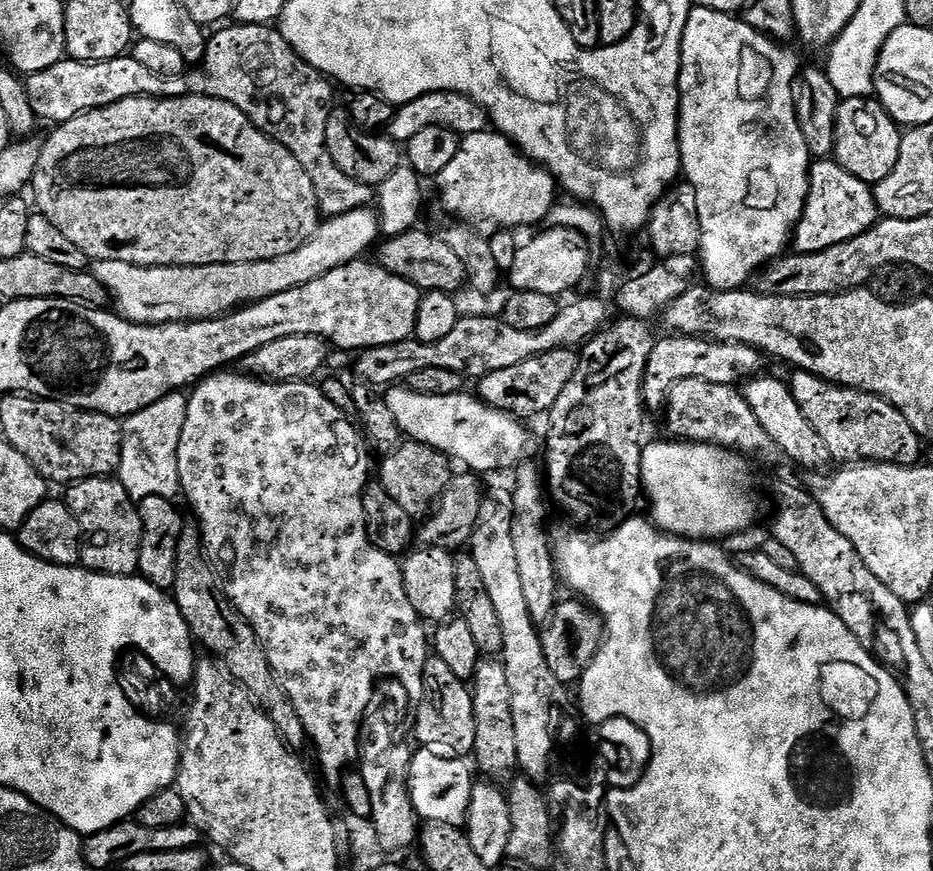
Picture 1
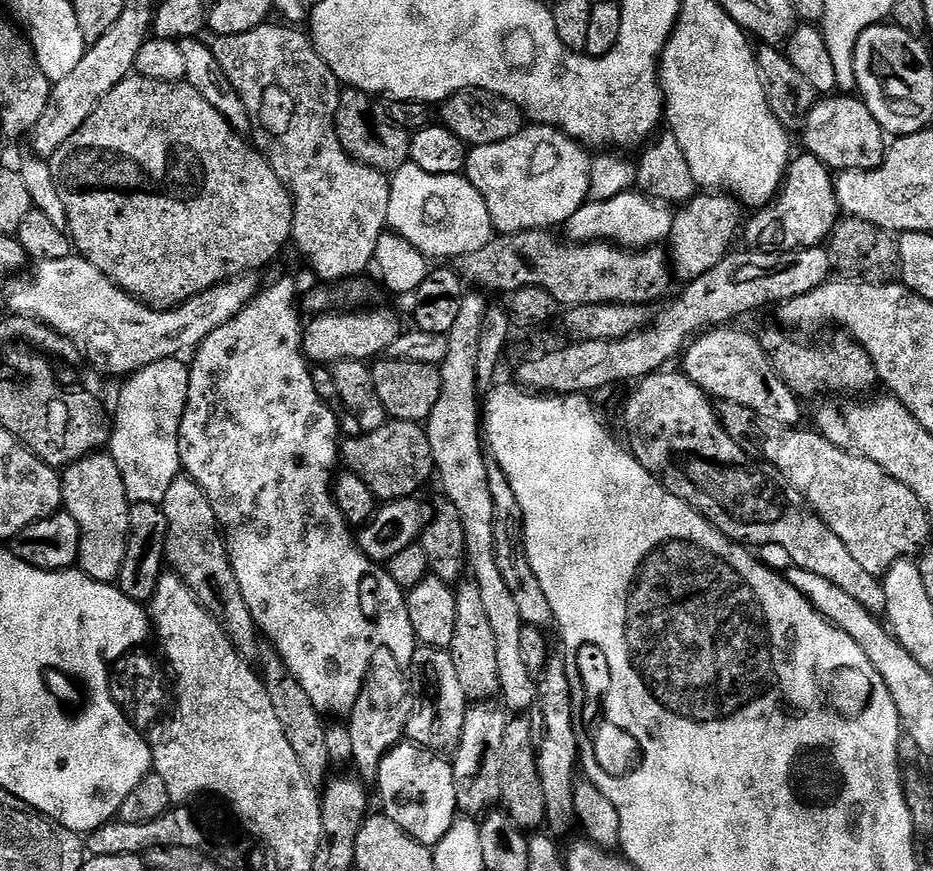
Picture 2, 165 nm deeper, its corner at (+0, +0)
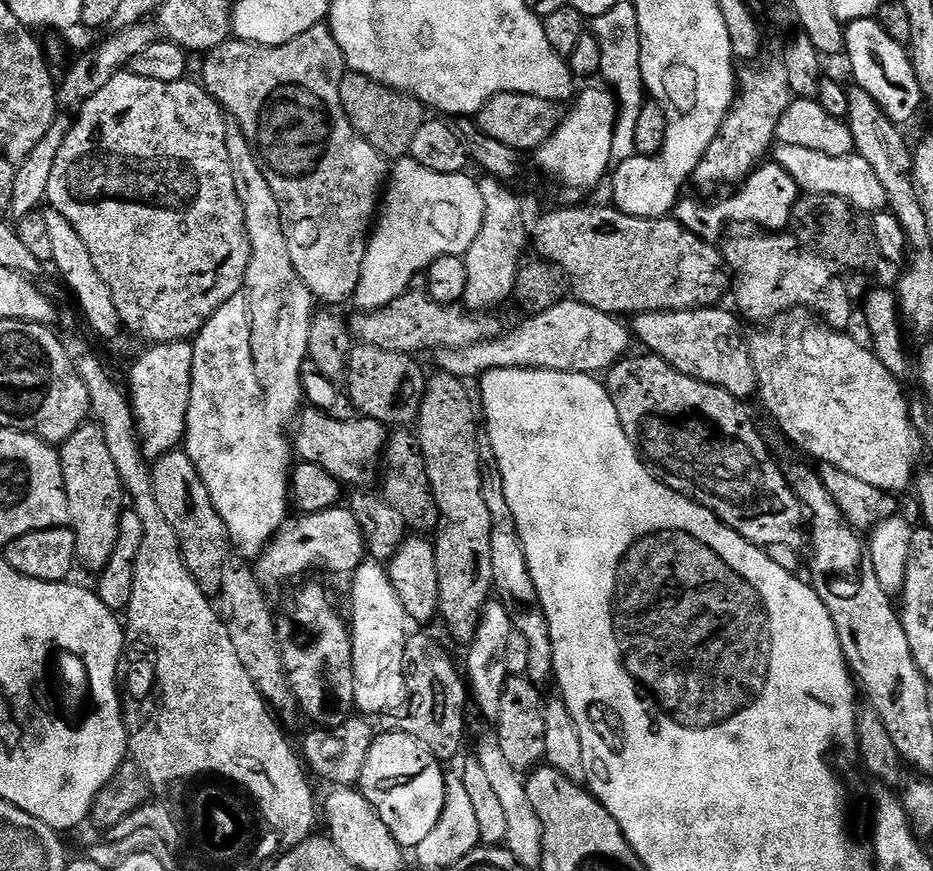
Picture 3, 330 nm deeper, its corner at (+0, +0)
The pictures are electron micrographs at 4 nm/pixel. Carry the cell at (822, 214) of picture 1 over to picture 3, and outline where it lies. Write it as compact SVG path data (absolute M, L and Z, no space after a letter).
M775 162L761 164L733 192L736 192L733 196L712 205L704 200L677 199L674 218L683 228L690 230L690 234L698 234L698 238L708 244L719 245L731 224L748 224L744 226L755 226L766 232L784 232L791 225L792 211L802 195L798 182L794 182L794 178Z

